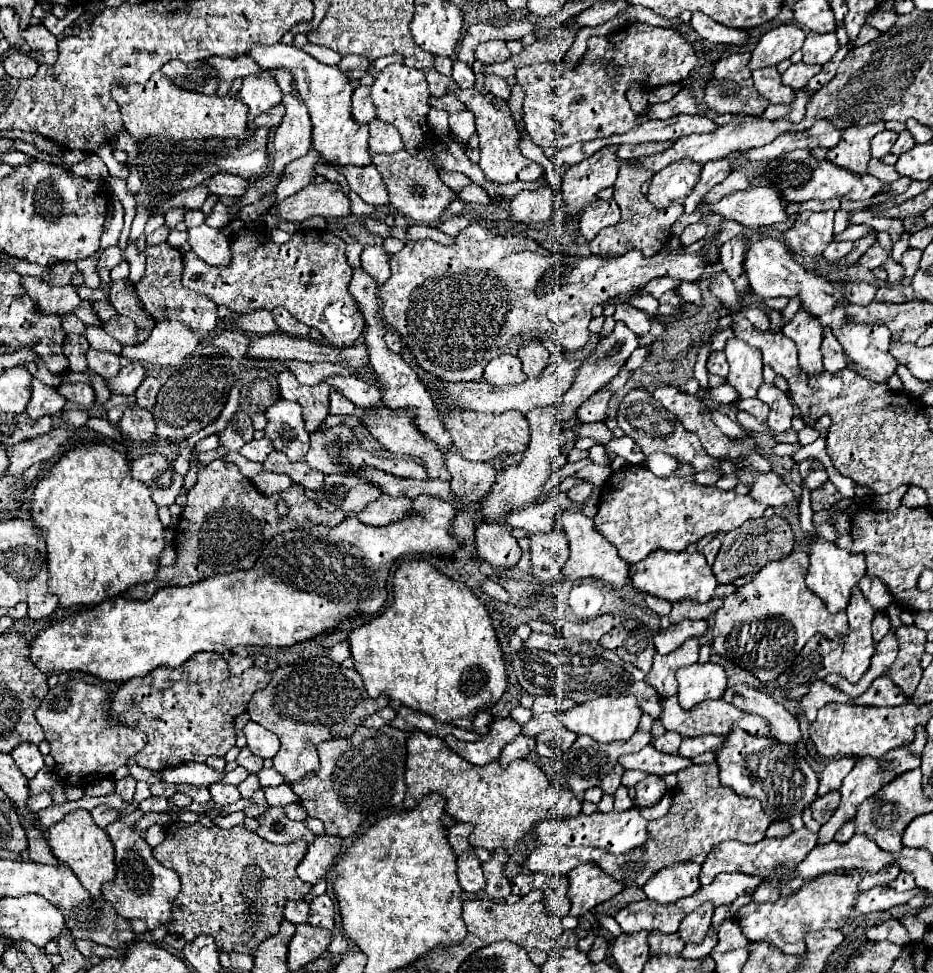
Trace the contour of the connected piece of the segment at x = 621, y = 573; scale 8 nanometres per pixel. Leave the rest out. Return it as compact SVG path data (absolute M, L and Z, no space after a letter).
M563 509L557 515L557 523L565 529L567 537L569 537L569 561L563 569L563 573L567 575L567 579L583 579L583 577L595 577L595 579L603 579L603 581L611 581L615 587L623 587L627 583L631 583L629 579L629 565L623 563L623 559L619 559L617 549L601 535L595 531L593 519L583 515L583 513L575 513L569 509Z

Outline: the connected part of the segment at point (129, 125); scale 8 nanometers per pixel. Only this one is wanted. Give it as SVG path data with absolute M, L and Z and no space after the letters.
M161 71L153 73L143 85L113 85L111 97L123 113L125 129L141 141L149 135L161 135L173 141L207 139L207 137L247 137L247 105L229 95L203 95L173 85Z

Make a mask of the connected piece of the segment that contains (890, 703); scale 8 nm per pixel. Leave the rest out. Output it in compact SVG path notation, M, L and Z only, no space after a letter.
M881 675L877 677L871 687L853 699L853 703L857 705L875 705L875 707L897 707L897 705L903 705L907 701L907 697L903 695L903 691L887 677L887 675Z

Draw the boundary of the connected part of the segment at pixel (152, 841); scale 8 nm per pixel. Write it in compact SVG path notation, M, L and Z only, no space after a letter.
M153 825L153 827L149 827L147 829L147 833L145 833L145 839L147 839L147 843L151 845L151 847L157 847L163 839L165 839L165 835L163 835L163 829L159 827L159 825Z

